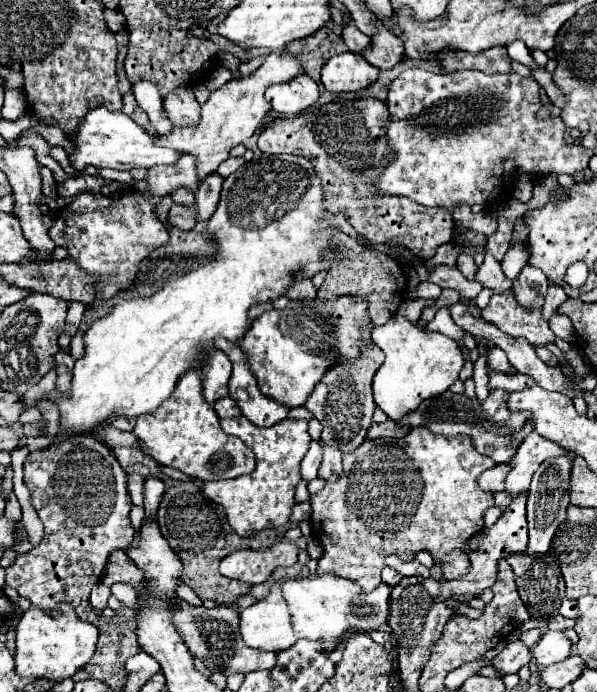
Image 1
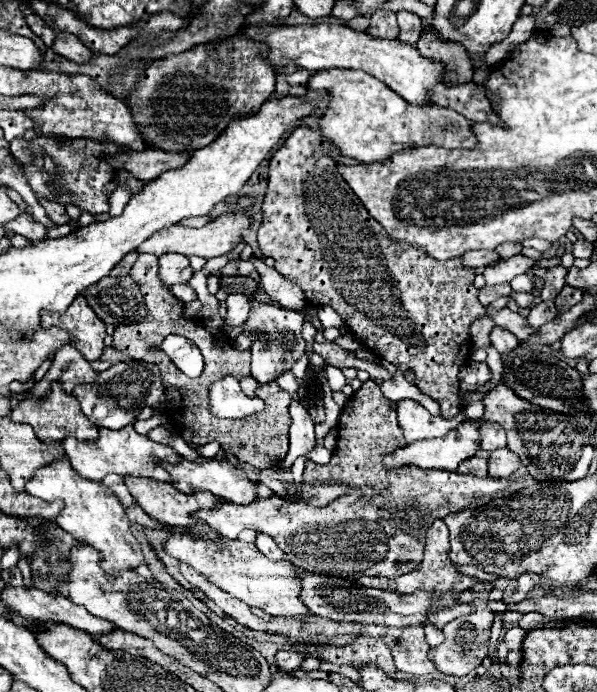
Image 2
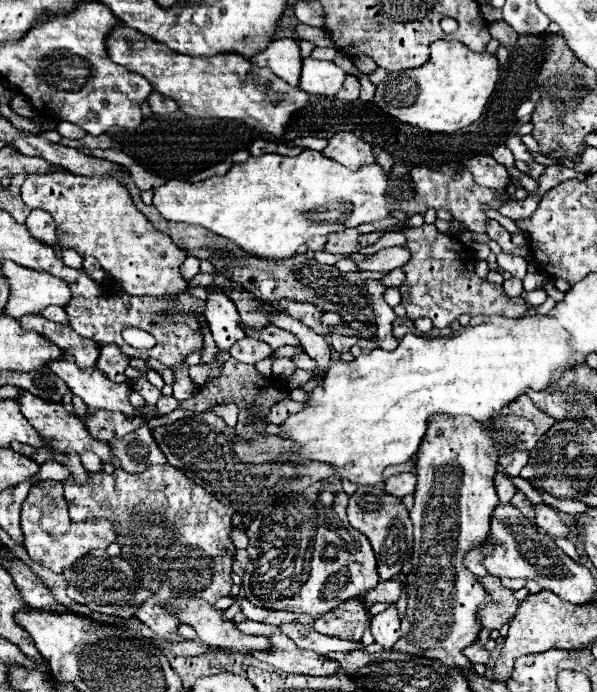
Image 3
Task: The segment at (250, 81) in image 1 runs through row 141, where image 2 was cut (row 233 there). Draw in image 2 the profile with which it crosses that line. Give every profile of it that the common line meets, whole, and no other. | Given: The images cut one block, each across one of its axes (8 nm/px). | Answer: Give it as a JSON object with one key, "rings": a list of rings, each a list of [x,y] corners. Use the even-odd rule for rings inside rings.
{"rings":[[[234,212],[234,214],[222,214],[218,218],[214,218],[212,222],[208,222],[202,228],[188,228],[188,226],[180,226],[174,224],[166,230],[160,230],[158,234],[150,236],[146,242],[142,242],[138,246],[138,252],[148,252],[148,254],[184,254],[184,256],[202,256],[202,258],[216,258],[216,256],[224,256],[228,252],[232,252],[240,242],[244,232],[250,228],[252,218],[246,212]]]}

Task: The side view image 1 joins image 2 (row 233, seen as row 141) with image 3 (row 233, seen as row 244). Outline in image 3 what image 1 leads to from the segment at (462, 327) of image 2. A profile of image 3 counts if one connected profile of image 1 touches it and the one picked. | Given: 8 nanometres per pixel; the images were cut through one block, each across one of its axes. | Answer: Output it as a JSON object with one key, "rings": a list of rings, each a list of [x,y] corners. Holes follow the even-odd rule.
{"rings":[[[424,224],[418,228],[408,228],[402,234],[406,234],[406,248],[412,252],[410,262],[404,266],[406,272],[406,282],[400,286],[402,292],[402,306],[408,312],[408,318],[416,320],[416,318],[430,318],[434,322],[436,328],[448,328],[454,320],[458,320],[458,316],[462,314],[470,314],[470,316],[506,316],[506,318],[522,318],[528,312],[528,304],[522,296],[508,296],[500,284],[492,284],[484,278],[478,278],[474,272],[474,258],[472,258],[472,250],[466,248],[462,242],[458,242],[456,238],[444,236],[436,230],[434,224]]]}

